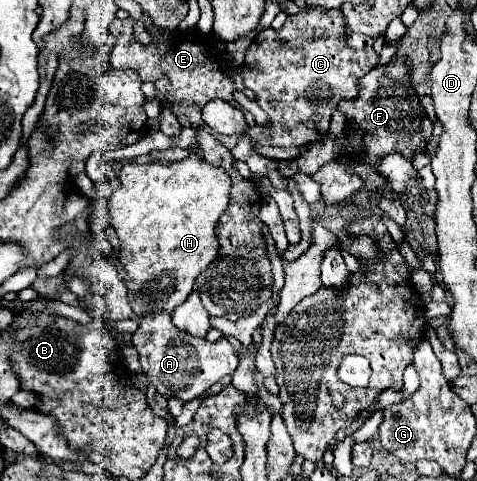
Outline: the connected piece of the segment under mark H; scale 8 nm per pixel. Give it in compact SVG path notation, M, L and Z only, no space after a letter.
M194 149L192 155L170 165L124 165L118 173L118 181L122 189L116 189L110 195L106 211L110 215L110 227L116 231L120 241L118 259L126 271L128 301L132 305L132 311L138 317L160 311L172 313L186 301L186 297L194 289L196 277L210 265L210 261L218 253L214 227L230 203L230 177L222 167L206 165L206 161L202 161L198 157L198 151Z

